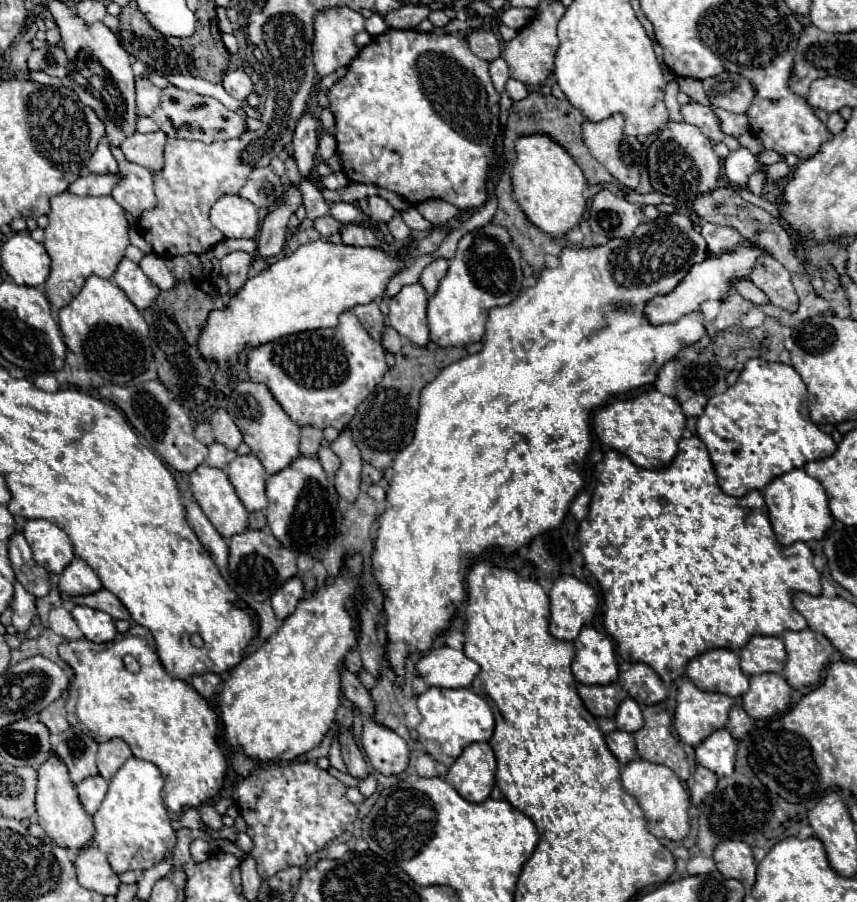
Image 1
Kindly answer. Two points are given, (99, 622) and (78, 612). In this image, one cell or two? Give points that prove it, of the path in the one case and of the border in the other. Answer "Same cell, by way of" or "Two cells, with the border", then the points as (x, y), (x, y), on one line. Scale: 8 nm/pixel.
Same cell, by way of (89, 630)

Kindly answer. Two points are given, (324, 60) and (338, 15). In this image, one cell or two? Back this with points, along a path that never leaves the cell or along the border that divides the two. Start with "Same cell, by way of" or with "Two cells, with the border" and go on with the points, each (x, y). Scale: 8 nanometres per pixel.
Same cell, by way of (329, 38)

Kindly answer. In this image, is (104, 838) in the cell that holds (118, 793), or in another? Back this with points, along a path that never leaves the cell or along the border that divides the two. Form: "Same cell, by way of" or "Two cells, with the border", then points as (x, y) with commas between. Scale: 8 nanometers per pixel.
Same cell, by way of (105, 816)

